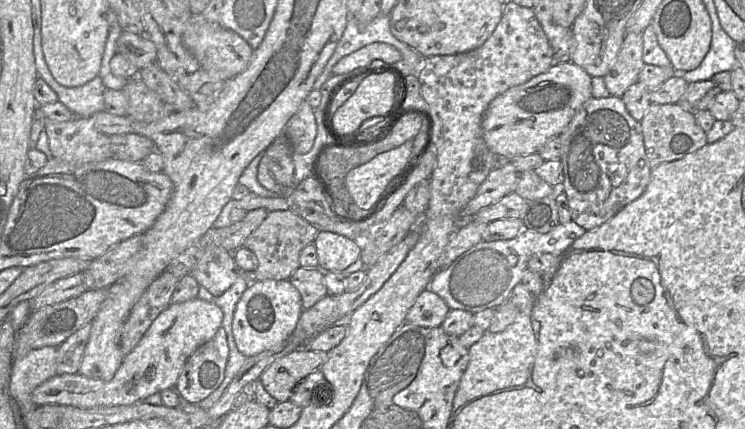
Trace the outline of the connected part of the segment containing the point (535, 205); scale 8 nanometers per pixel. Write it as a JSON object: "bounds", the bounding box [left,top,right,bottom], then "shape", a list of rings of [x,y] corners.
{"bounds":[522,196,560,233],"shape":[[[547,196],[528,201],[528,210],[522,217],[522,222],[529,230],[538,233],[548,233],[560,222],[555,198]]]}

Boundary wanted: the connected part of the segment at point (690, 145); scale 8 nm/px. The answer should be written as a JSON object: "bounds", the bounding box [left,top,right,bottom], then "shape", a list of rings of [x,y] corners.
{"bounds":[641,103,708,169],"shape":[[[651,103],[641,120],[641,127],[646,156],[651,169],[665,162],[680,160],[708,144],[707,135],[696,123],[694,115],[678,104]]]}

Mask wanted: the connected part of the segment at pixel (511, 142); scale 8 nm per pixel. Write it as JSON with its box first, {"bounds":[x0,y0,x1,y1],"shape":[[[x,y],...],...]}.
{"bounds":[482,62,593,158],"shape":[[[566,62],[497,96],[482,120],[483,137],[489,150],[499,158],[538,153],[551,138],[559,137],[579,108],[593,97],[591,79],[584,69]]]}

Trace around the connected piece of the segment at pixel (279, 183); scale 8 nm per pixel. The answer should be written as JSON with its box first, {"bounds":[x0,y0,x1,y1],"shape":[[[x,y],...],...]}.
{"bounds":[257,134,293,198],"shape":[[[282,134],[263,152],[258,166],[257,180],[265,189],[287,198],[293,188],[293,149]]]}

